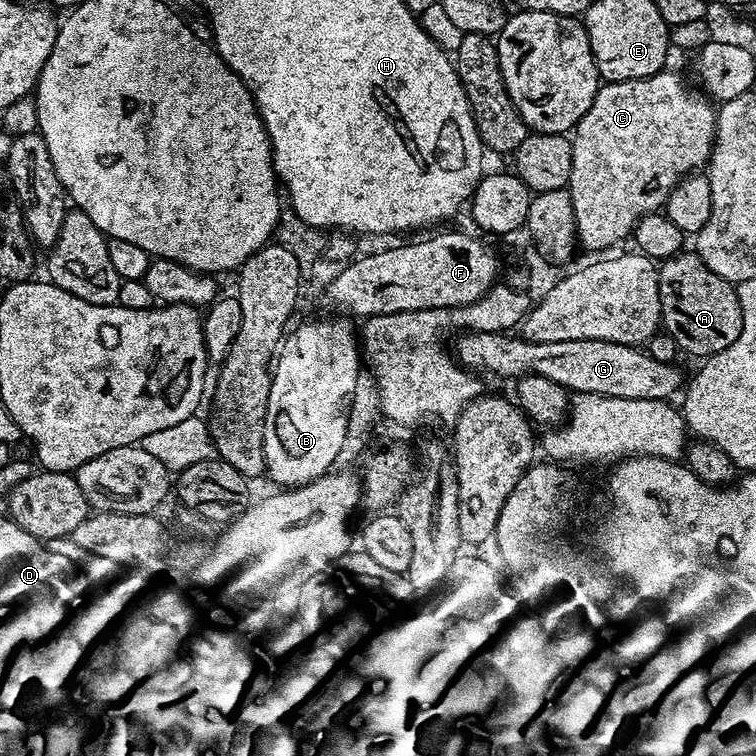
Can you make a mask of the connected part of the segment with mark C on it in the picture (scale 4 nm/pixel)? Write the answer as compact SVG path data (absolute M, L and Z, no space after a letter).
M661 70L655 72L652 76L638 78L637 80L614 80L601 83L600 89L596 92L594 102L590 110L577 122L574 135L571 137L572 153L574 154L574 166L570 170L567 190L574 206L574 222L576 223L576 239L579 247L589 248L592 254L600 254L603 248L612 248L615 244L620 244L624 239L631 237L636 230L636 224L644 216L650 216L659 213L667 205L670 194L685 176L703 169L710 157L712 157L712 146L716 140L716 114L717 109L713 101L701 91L688 88L688 84L676 72Z

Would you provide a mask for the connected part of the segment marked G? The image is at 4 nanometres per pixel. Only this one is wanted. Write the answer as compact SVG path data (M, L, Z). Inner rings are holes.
M465 331L456 340L456 353L454 352L455 359L459 361L461 365L471 366L473 369L481 368L484 372L493 372L496 376L512 376L511 378L519 378L526 375L541 375L542 378L548 378L551 382L556 382L558 385L566 388L569 393L575 394L578 392L589 392L590 394L602 394L603 396L609 396L610 398L630 398L631 400L663 400L667 401L668 396L672 396L681 391L682 380L680 384L680 372L676 369L675 363L668 363L666 361L658 361L656 358L649 356L647 351L641 350L639 347L630 344L619 344L618 342L606 342L605 340L571 340L570 342L542 342L536 343L534 340L526 340L523 338L517 338L517 340L511 340L511 335L502 332L470 332Z

